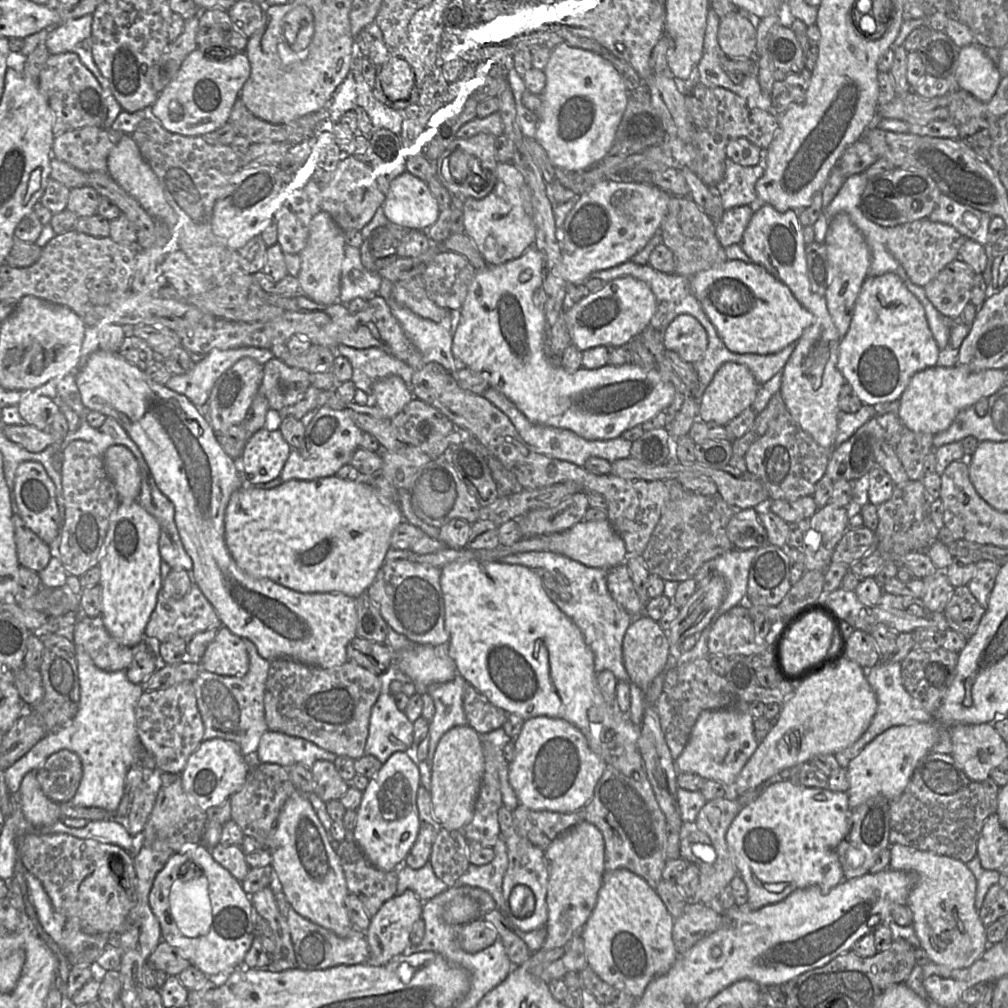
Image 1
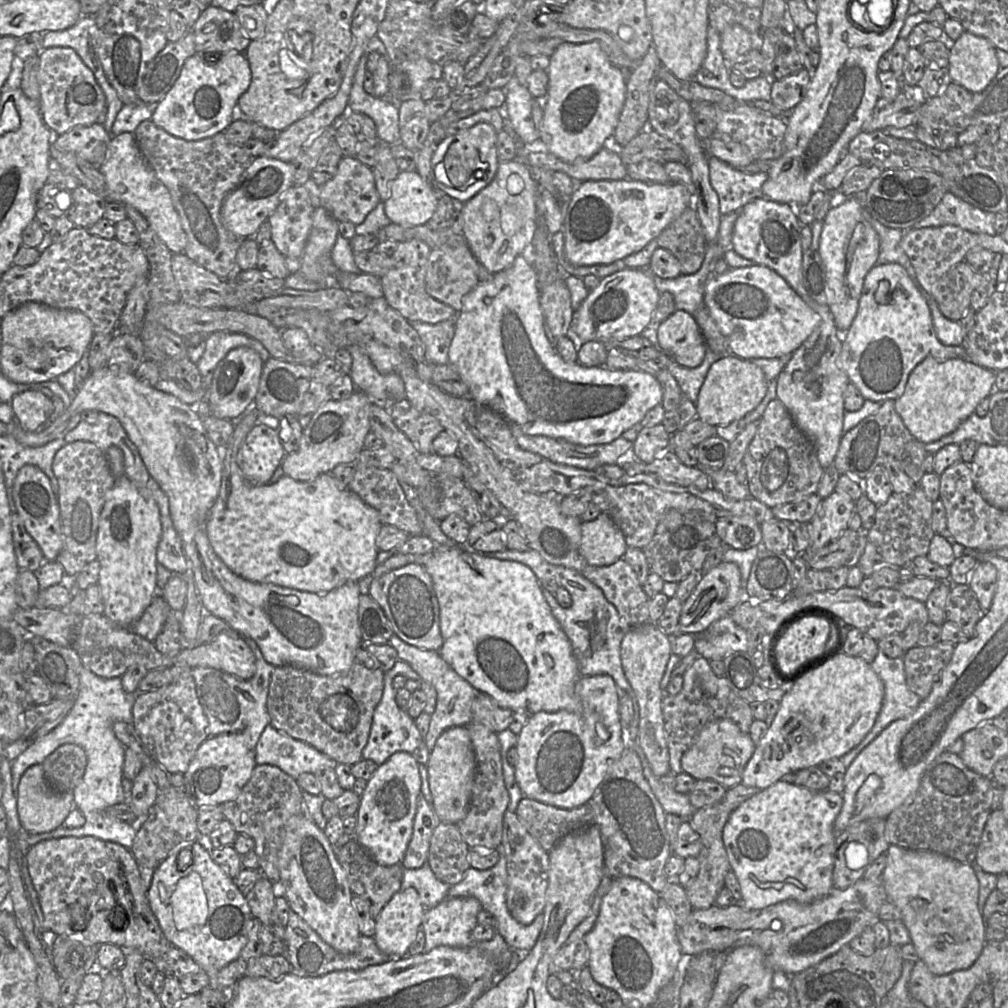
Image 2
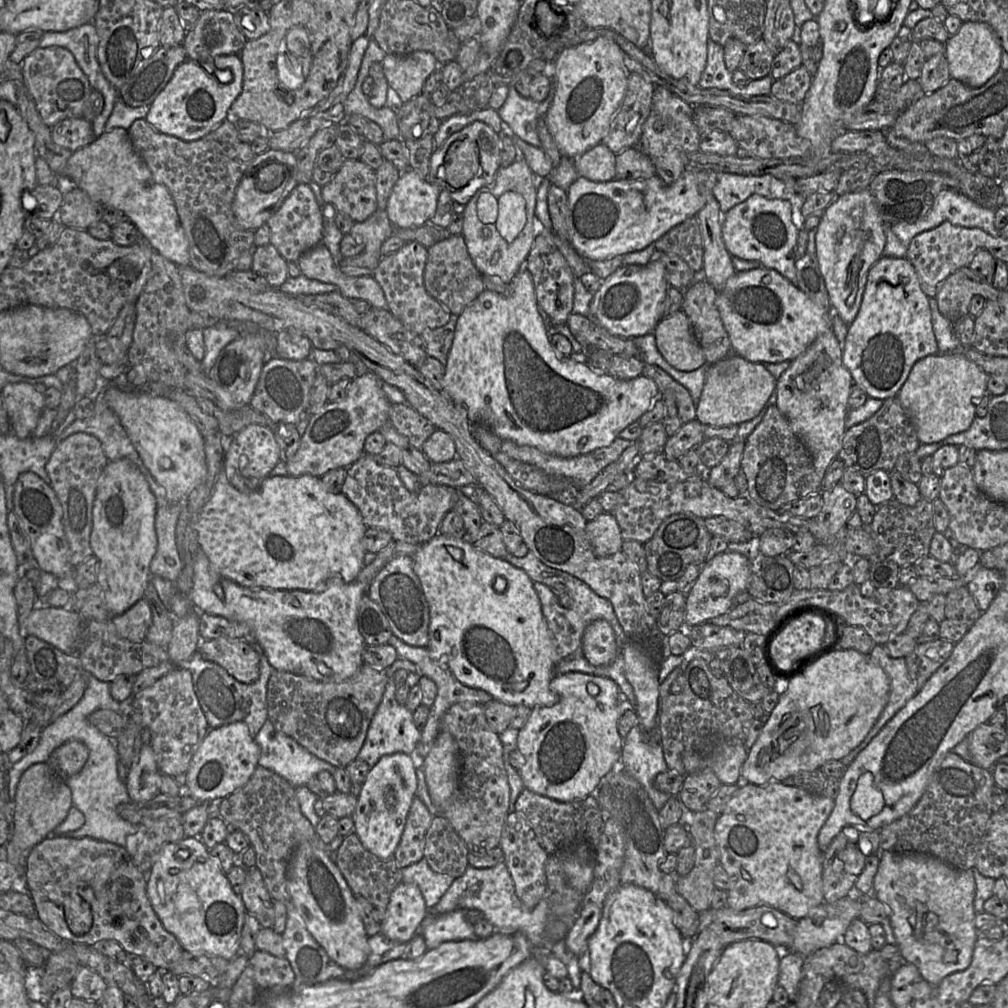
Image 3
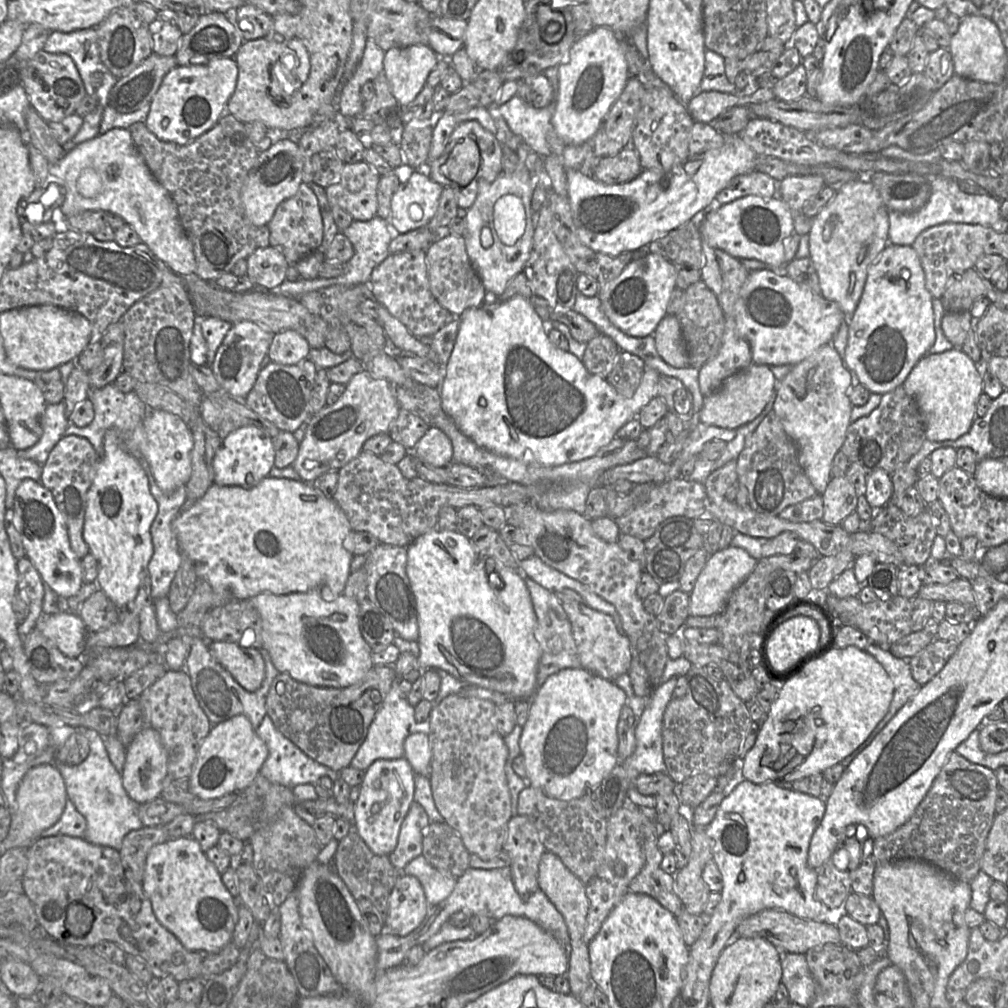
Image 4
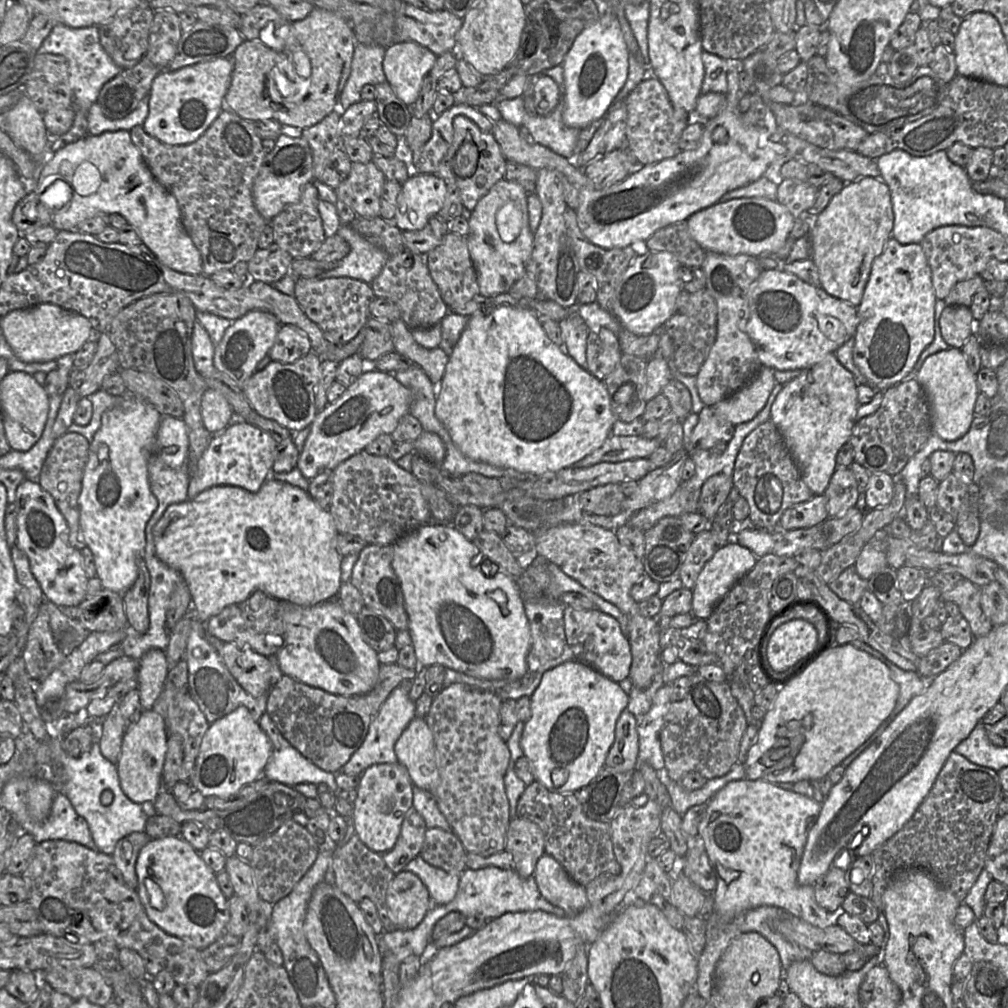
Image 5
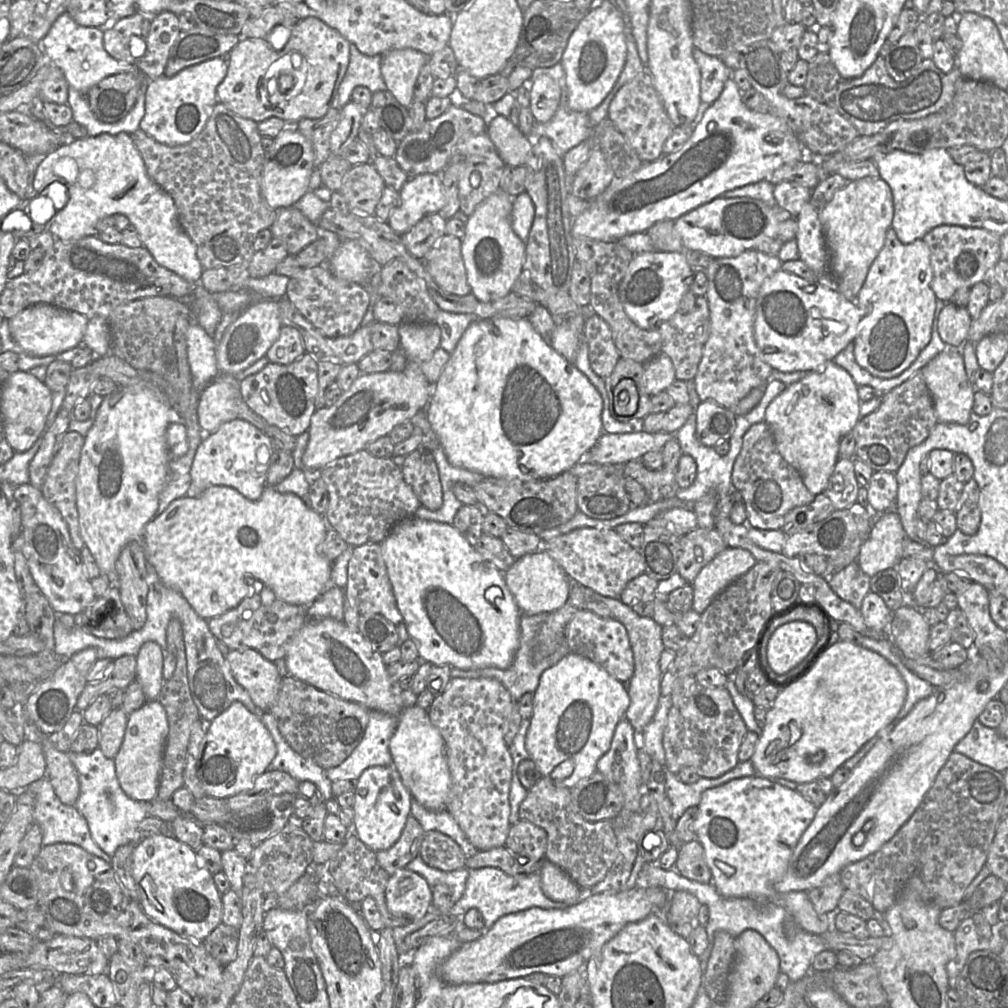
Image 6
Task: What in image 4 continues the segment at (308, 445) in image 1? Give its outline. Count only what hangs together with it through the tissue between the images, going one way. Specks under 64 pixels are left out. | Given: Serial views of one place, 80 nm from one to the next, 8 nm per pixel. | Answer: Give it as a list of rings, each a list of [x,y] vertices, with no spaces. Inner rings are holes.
[[[364,369],[350,379],[335,403],[311,415],[305,435],[299,443],[297,457],[291,465],[301,480],[312,483],[326,472],[338,471],[362,451],[367,439],[388,432],[400,410],[395,387],[385,379],[374,378]]]

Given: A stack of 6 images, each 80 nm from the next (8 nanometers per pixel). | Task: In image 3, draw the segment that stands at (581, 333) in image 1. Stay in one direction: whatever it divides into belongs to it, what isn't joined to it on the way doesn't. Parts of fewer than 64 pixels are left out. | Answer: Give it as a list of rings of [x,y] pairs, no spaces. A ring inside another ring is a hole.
[[[653,258],[646,265],[623,265],[607,279],[601,281],[600,287],[593,294],[593,299],[590,303],[590,318],[611,334],[624,339],[652,333],[661,319],[661,306],[669,287],[666,268],[657,258]]]

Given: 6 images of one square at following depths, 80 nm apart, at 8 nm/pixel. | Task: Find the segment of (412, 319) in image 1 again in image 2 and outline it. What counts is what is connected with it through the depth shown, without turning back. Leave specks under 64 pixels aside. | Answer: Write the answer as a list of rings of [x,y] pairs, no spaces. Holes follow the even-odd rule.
[[[457,315],[449,319],[429,324],[410,322],[424,344],[426,356],[435,364],[448,364],[448,351],[454,336]]]

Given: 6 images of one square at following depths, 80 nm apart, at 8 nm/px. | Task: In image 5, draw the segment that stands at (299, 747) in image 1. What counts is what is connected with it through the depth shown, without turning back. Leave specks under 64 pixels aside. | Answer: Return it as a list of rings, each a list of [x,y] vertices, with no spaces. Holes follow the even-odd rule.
[[[267,712],[261,716],[258,724],[272,744],[272,754],[262,774],[264,777],[291,787],[301,783],[325,783],[333,793],[340,790],[335,781],[336,774],[320,769],[295,749]]]

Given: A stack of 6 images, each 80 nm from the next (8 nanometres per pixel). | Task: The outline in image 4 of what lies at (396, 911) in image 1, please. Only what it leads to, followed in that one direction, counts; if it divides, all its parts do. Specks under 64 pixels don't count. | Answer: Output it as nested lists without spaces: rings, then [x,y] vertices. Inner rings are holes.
[[[400,874],[389,895],[385,929],[407,936],[423,922],[428,908],[420,881],[415,876]]]

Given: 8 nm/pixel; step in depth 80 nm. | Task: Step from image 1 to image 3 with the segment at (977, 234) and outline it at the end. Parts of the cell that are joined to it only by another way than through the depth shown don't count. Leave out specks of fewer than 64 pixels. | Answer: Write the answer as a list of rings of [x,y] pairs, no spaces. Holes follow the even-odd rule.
[[[951,190],[941,191],[923,218],[914,223],[890,224],[890,228],[907,247],[917,234],[933,229],[943,222],[966,228],[980,228],[993,237],[1000,235],[995,227],[995,209],[984,208],[961,192]]]

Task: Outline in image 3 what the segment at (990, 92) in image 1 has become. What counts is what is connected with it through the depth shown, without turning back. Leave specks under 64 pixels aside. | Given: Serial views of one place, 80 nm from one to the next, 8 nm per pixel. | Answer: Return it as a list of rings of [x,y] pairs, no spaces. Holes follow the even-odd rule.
[[[963,22],[955,35],[949,37],[945,44],[945,56],[949,65],[950,77],[972,88],[979,88],[1001,69],[1003,49],[992,28],[984,22]]]

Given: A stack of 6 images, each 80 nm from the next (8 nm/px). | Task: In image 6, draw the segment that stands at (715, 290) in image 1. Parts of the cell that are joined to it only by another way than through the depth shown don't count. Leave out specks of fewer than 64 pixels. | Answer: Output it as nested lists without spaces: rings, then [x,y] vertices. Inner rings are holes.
[[[780,269],[768,277],[759,289],[756,300],[754,337],[762,359],[781,372],[818,371],[833,361],[857,336],[860,309],[856,301],[847,300],[837,290],[819,282],[810,282],[796,274]]]

